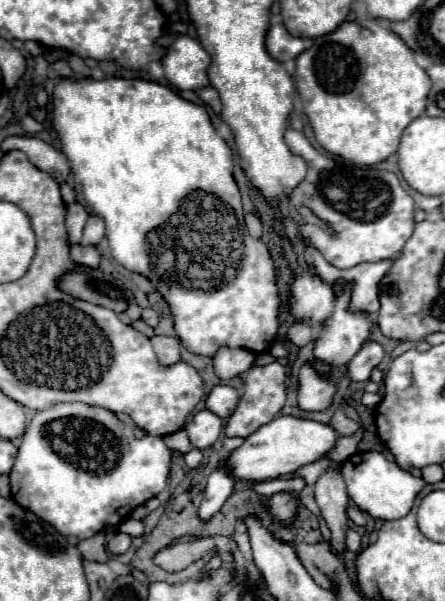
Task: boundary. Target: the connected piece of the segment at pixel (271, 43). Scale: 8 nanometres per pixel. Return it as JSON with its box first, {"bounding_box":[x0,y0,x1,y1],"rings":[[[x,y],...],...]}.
{"bounding_box":[266,24,312,62],"rings":[[[272,24],[266,34],[266,48],[270,56],[278,62],[288,62],[296,58],[308,46],[312,46],[310,38],[296,38],[282,24]]]}

